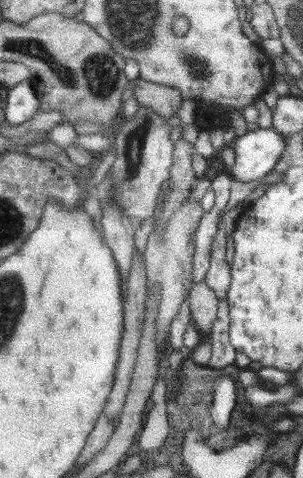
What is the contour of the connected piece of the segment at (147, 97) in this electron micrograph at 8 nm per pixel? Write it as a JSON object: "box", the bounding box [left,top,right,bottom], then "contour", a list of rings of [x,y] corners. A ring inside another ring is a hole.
{"box":[133,78,183,116],"contour":[[[140,78],[136,80],[133,94],[138,106],[153,108],[160,116],[174,116],[182,106],[183,96],[178,89]]]}

